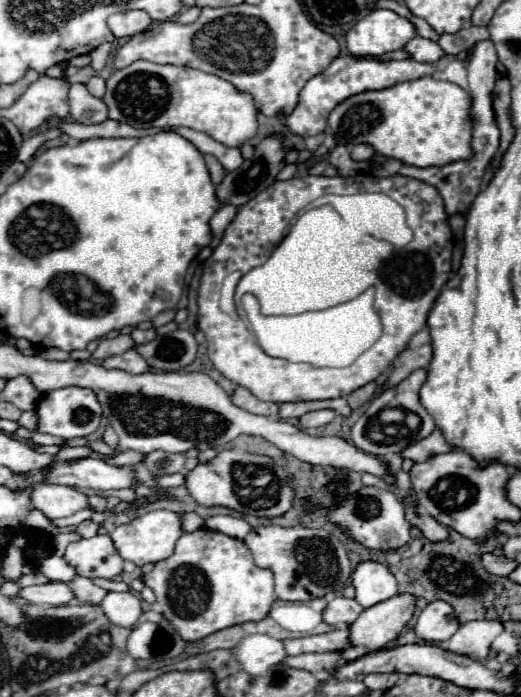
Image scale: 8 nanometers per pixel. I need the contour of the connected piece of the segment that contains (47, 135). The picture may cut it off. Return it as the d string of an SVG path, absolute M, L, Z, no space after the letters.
M47 129L47 131L43 131L43 133L37 133L37 135L33 135L33 137L27 137L27 139L23 141L19 153L17 153L17 159L23 161L23 163L27 163L27 161L37 153L37 149L39 149L45 141L55 139L57 135L59 135L57 129Z

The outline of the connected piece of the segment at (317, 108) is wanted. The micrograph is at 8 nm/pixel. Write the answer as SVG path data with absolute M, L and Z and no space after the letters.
M443 55L439 61L435 63L419 63L415 59L405 59L405 61L375 61L375 59L355 59L355 57L337 57L335 61L331 61L331 65L317 77L309 79L307 85L301 89L299 95L299 105L295 107L295 111L287 117L287 127L301 137L311 137L311 135L319 135L325 131L327 127L327 117L329 113L347 97L353 97L357 93L369 91L369 89L385 89L409 79L419 79L425 75L433 75L433 73L441 73L445 71L445 67L455 61L455 55Z

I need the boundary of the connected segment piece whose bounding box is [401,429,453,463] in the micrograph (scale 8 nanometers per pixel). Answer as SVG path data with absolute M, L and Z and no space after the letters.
M435 429L429 437L409 445L407 449L403 449L401 457L403 459L411 459L413 463L419 463L419 461L425 461L433 455L439 455L439 453L447 453L447 451L453 451L453 447L445 441L445 437L441 435L439 429Z

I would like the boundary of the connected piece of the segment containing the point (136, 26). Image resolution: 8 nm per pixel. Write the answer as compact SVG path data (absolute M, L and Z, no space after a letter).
M125 11L111 15L107 19L107 25L115 37L131 37L147 31L151 25L151 17L145 11Z

